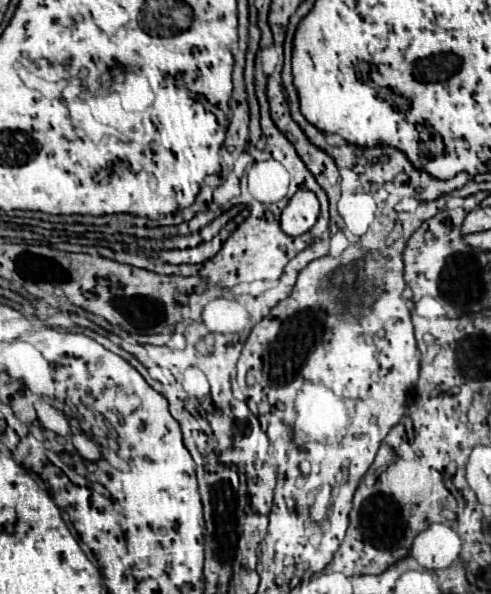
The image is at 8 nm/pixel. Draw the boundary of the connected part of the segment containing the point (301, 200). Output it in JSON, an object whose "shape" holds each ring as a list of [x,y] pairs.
{"shape":[[[296,191],[280,215],[280,227],[286,235],[304,235],[314,227],[318,213],[318,197],[312,191]]]}

